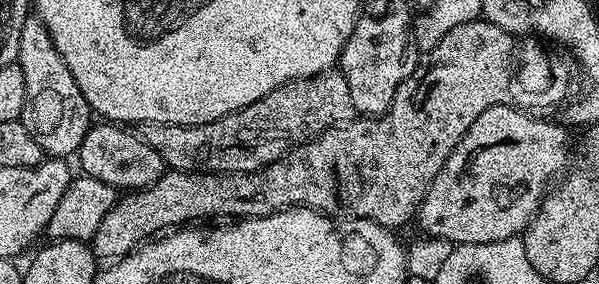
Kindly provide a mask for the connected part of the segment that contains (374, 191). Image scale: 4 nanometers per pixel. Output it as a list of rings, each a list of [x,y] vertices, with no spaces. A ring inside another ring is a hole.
[[[478,19],[462,23],[459,27],[454,27],[451,31],[447,32],[447,35],[443,36],[443,39],[440,39],[437,46],[426,52],[421,57],[423,59],[418,65],[416,62],[412,66],[409,76],[401,82],[401,86],[395,91],[395,99],[391,103],[391,107],[379,117],[362,116],[360,119],[348,122],[344,127],[327,129],[324,133],[313,138],[312,141],[306,141],[305,144],[298,145],[296,149],[290,152],[288,157],[281,157],[275,163],[271,163],[255,173],[184,173],[178,169],[169,169],[155,184],[147,186],[146,189],[135,189],[118,196],[116,203],[111,207],[111,211],[107,211],[107,215],[103,215],[103,223],[99,223],[99,231],[95,231],[91,242],[93,253],[99,259],[105,259],[105,257],[109,257],[108,259],[120,259],[128,257],[134,249],[140,249],[150,239],[156,238],[166,231],[173,231],[178,227],[185,227],[190,223],[200,222],[197,221],[200,217],[225,217],[221,219],[266,217],[272,213],[279,212],[280,209],[291,209],[295,205],[314,209],[334,219],[358,217],[359,219],[367,219],[368,221],[379,223],[384,229],[400,230],[400,225],[405,225],[408,221],[410,224],[416,218],[417,208],[421,205],[421,200],[427,195],[427,191],[431,187],[435,175],[439,175],[443,163],[447,163],[451,151],[455,151],[455,147],[463,139],[463,135],[467,135],[471,123],[475,123],[475,119],[479,119],[479,115],[483,115],[483,111],[487,111],[487,107],[500,105],[508,98],[505,96],[509,93],[509,84],[515,81],[515,45],[513,49],[513,41],[515,41],[514,34],[503,31],[503,27],[495,27],[495,23],[491,23],[490,21]]]

